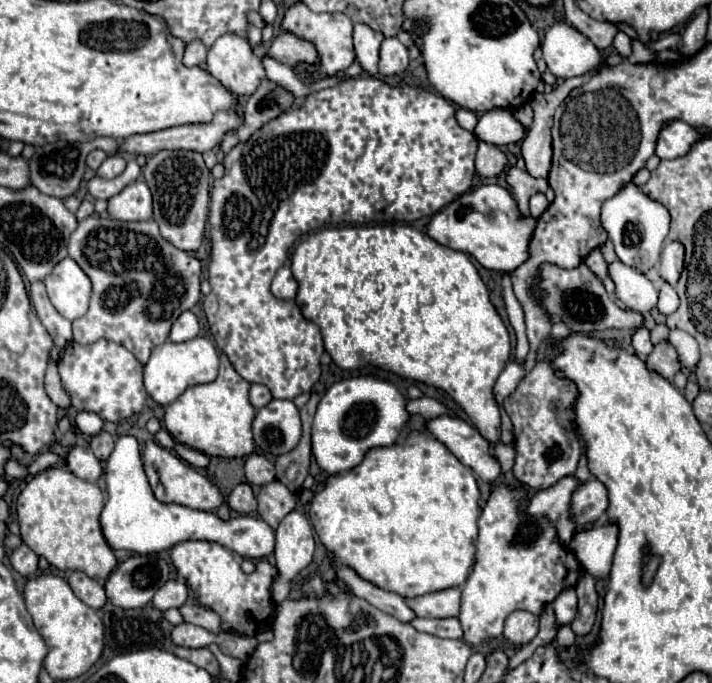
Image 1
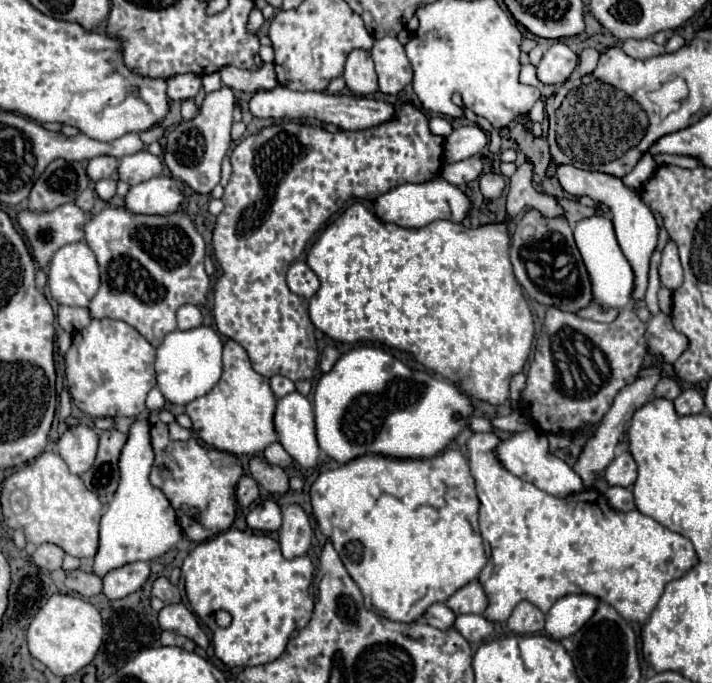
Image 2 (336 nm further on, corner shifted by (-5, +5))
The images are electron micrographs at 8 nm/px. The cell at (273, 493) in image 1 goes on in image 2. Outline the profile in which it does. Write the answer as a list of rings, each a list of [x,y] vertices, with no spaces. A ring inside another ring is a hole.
[[[254,456],[250,460],[250,474],[270,494],[280,494],[282,496],[290,490],[288,474],[280,466],[270,464],[264,456]]]

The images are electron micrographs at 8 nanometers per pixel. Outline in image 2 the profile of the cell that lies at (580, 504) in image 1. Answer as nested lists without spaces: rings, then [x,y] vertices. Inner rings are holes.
[[[622,452],[618,454],[612,464],[606,468],[604,472],[604,480],[608,482],[608,486],[622,486],[622,488],[630,488],[636,480],[636,464],[634,458],[630,456],[630,452]]]

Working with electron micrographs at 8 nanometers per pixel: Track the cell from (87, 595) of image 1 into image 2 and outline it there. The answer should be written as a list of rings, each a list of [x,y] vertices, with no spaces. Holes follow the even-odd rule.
[[[72,570],[68,572],[66,578],[66,586],[74,592],[78,592],[80,596],[96,596],[102,592],[102,578],[92,574],[92,572],[84,572],[84,570]]]

